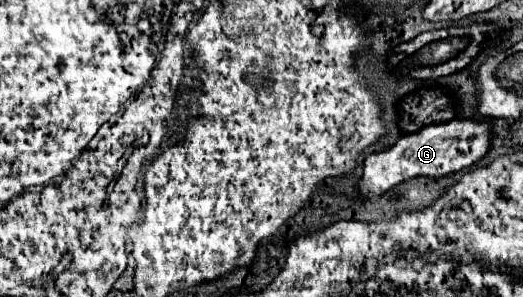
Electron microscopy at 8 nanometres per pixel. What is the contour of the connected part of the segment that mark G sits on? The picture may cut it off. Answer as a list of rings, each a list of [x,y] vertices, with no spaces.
[[[456,118],[444,124],[426,126],[416,134],[400,138],[390,150],[380,154],[370,154],[364,162],[364,176],[360,180],[360,190],[364,196],[380,196],[392,186],[416,176],[444,178],[448,174],[466,170],[488,154],[490,140],[492,134],[488,122]]]

